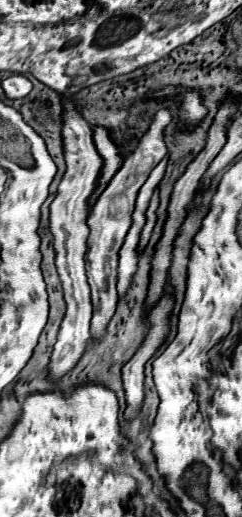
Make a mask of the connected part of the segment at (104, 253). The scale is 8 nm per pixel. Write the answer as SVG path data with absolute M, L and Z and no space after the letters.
M161 108L155 116L153 122L149 126L149 130L141 136L139 146L133 150L133 154L129 154L123 162L123 166L119 168L119 172L113 176L113 180L109 182L109 186L101 192L101 196L97 198L89 218L87 218L87 226L89 226L89 238L87 238L87 252L85 252L85 266L87 266L87 278L89 278L89 286L91 286L91 304L93 304L93 320L91 320L91 338L93 340L101 340L105 336L105 330L115 314L117 308L117 252L125 240L125 232L129 230L131 224L131 212L133 212L133 204L137 198L137 192L141 188L141 184L147 180L149 172L159 164L159 160L165 156L167 148L163 142L163 130L165 126L171 122L173 114L169 108Z

